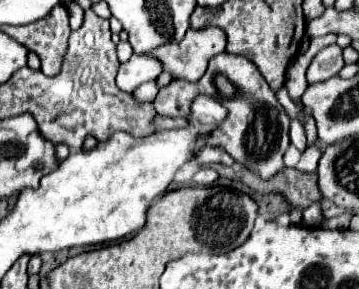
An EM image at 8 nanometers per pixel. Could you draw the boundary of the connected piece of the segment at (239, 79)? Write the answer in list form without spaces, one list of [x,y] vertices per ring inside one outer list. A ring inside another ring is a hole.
[[[221,52],[211,58],[207,72],[197,82],[181,82],[171,80],[169,86],[163,86],[155,98],[155,110],[159,116],[187,116],[191,100],[199,94],[209,94],[217,98],[227,110],[229,118],[205,140],[209,146],[225,148],[235,162],[255,170],[261,178],[271,178],[279,170],[283,170],[283,154],[289,146],[289,114],[275,98],[265,78],[249,58],[241,58],[229,52]]]

